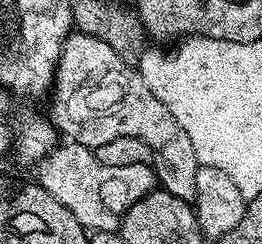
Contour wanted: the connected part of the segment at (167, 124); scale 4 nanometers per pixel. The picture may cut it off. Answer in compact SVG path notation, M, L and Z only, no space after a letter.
M81 32L71 33L62 49L58 70L54 73L52 93L49 95L49 121L53 122L63 139L77 146L91 148L108 144L116 136L136 136L154 150L154 157L166 165L170 179L165 179L164 188L172 196L187 200L196 199L196 172L198 157L190 133L164 108L160 100L144 84L142 75L131 63L126 62L104 40Z

